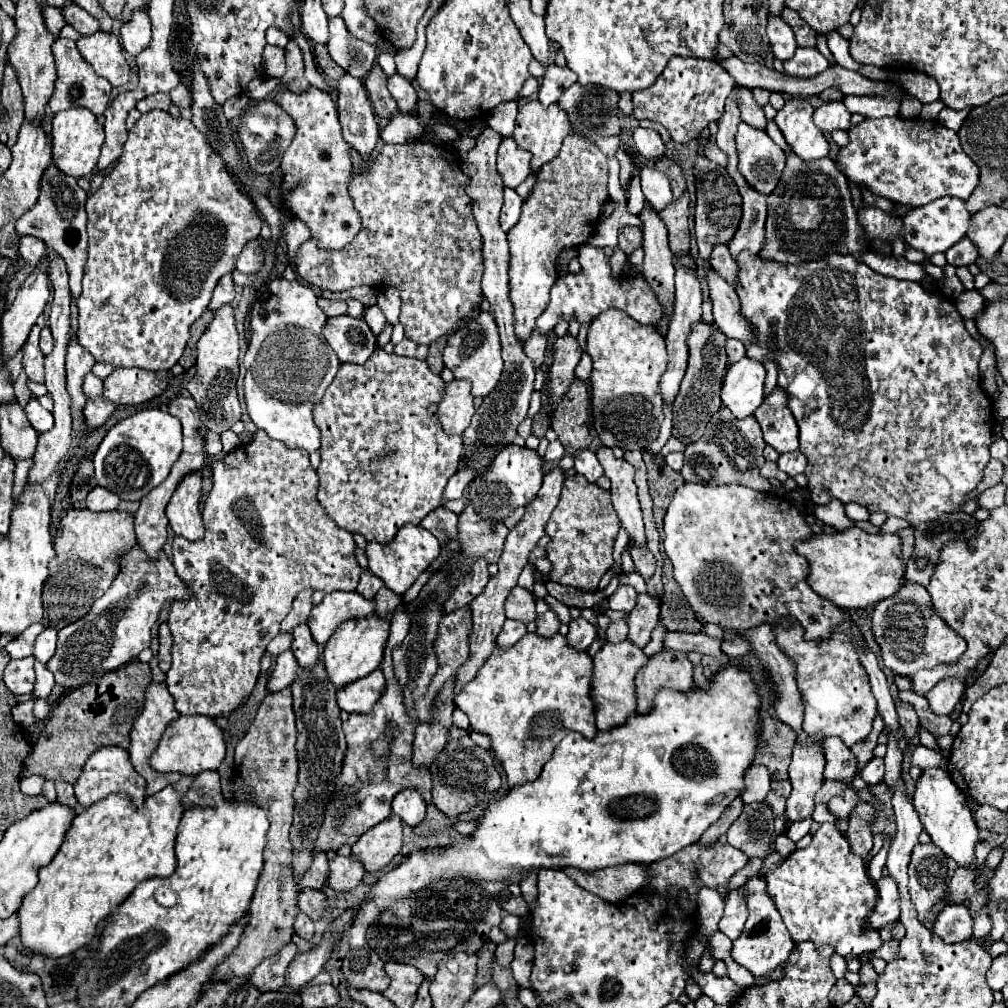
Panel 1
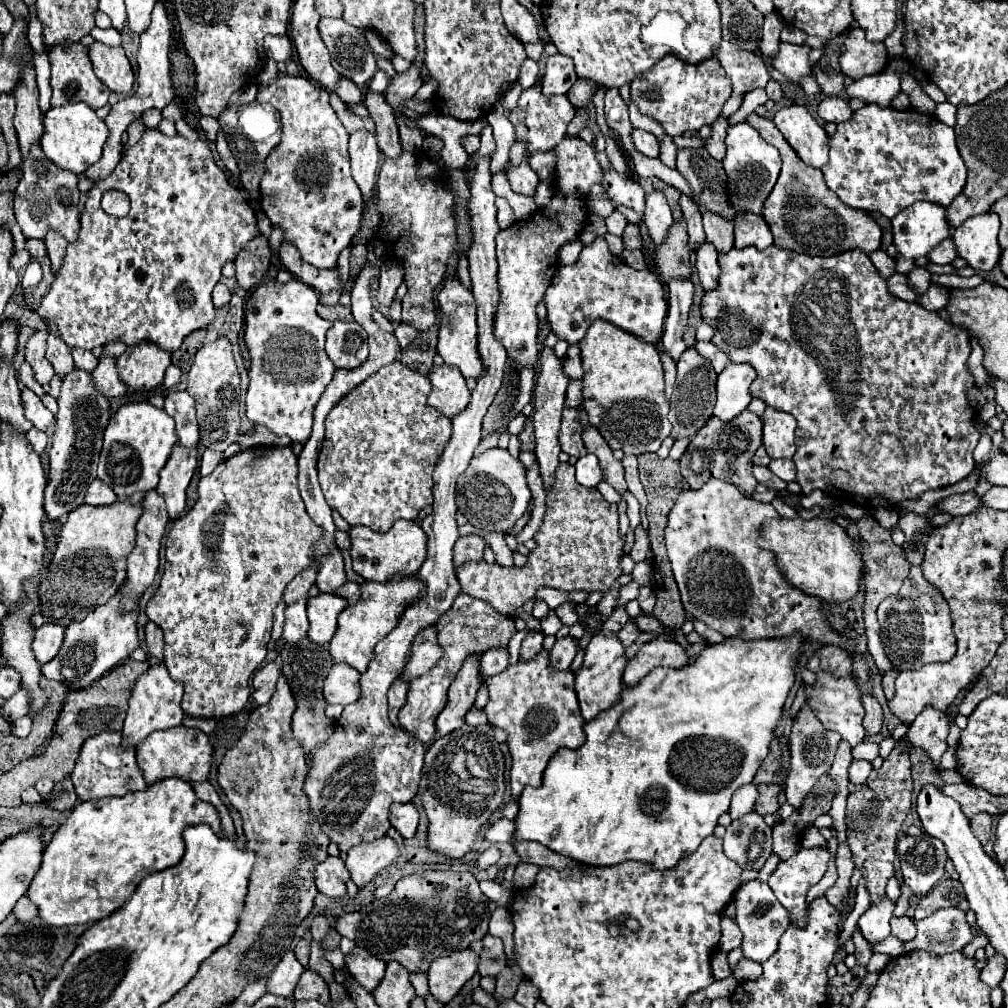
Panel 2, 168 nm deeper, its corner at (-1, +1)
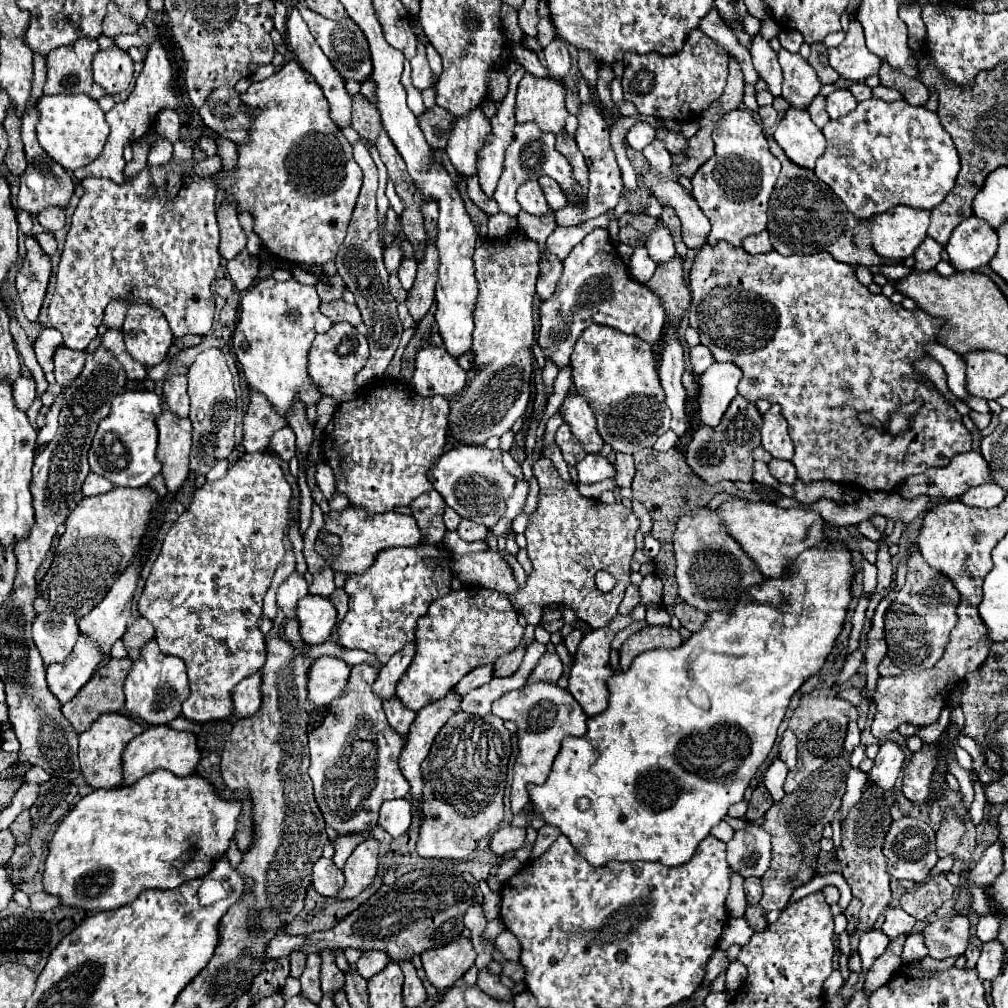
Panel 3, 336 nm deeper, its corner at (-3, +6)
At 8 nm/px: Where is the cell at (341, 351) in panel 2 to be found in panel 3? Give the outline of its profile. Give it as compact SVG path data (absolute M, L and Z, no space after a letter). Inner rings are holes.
M333 323L327 333L315 337L311 351L309 351L309 375L321 387L321 391L335 401L347 401L357 395L357 385L353 381L355 373L365 365L369 359L369 347L365 335L361 335L353 325Z

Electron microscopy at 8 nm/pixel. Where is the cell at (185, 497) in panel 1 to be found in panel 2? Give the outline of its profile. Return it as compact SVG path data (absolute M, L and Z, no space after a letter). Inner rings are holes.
M181 444L171 448L169 460L159 472L157 494L163 494L169 518L177 518L185 510L185 492L197 470L197 450L187 450Z

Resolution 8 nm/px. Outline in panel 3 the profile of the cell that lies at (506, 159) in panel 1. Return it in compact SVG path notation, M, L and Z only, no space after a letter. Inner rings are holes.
M525 181L517 189L517 201L519 201L521 209L531 215L545 215L549 211L549 205L547 205L545 195L537 181Z

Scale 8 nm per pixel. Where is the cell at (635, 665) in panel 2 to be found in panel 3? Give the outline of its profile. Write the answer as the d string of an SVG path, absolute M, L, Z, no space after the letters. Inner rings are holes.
M645 627L631 635L621 647L621 671L629 671L635 657L651 649L675 649L683 643L679 631L671 627Z

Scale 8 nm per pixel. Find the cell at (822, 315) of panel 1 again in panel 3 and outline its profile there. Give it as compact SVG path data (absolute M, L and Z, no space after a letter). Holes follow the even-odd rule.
M719 241L717 245L705 245L701 249L701 253L697 253L689 279L691 279L691 295L693 295L691 309L689 309L691 327L699 331L701 343L711 349L715 361L731 361L731 363L735 363L743 369L743 379L739 383L739 393L745 399L749 399L751 403L755 403L757 399L765 399L769 403L779 403L783 407L783 415L789 423L789 435L795 443L793 465L797 469L797 477L803 483L811 483L811 481L817 481L817 479L829 479L829 481L845 485L845 487L855 485L863 491L873 491L873 477L889 477L889 487L899 485L911 475L925 473L925 469L929 469L929 467L945 467L945 465L949 465L953 455L973 449L971 447L971 433L965 429L963 417L959 415L955 405L949 403L949 399L927 379L927 375L923 375L915 369L915 361L929 355L925 351L925 347L931 345L931 343L937 343L937 333L941 331L941 325L945 325L945 323L937 317L931 317L923 309L907 311L903 305L893 303L885 295L871 293L865 285L859 283L853 265L837 261L835 257L831 257L831 253L787 255L785 257L785 255L779 255L777 251L769 251L769 253L761 253L761 255L751 255L751 253L745 253L743 247L733 249L729 243ZM915 399L921 399L921 409L917 409L917 415L911 419L909 429L901 431L897 435L887 433L885 427L875 427L871 423L861 423L859 421L859 413L869 413L873 419L887 423L889 417L901 407L901 403L913 403Z

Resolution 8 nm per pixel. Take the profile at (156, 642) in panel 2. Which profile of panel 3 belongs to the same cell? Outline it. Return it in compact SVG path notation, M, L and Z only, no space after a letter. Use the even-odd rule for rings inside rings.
M137 619L133 621L133 625L127 627L127 633L123 635L123 641L125 641L125 647L129 651L129 657L135 661L139 659L141 655L141 649L155 639L155 629L153 625L147 621L147 619Z

